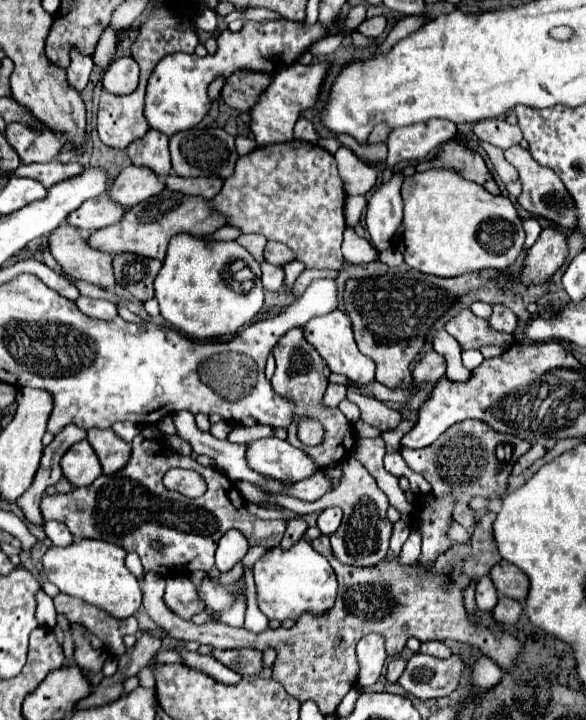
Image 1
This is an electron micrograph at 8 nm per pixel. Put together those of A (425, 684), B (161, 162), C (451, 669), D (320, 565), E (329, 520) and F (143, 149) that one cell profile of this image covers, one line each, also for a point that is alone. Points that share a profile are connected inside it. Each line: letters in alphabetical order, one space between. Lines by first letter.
A C
B F
D
E

